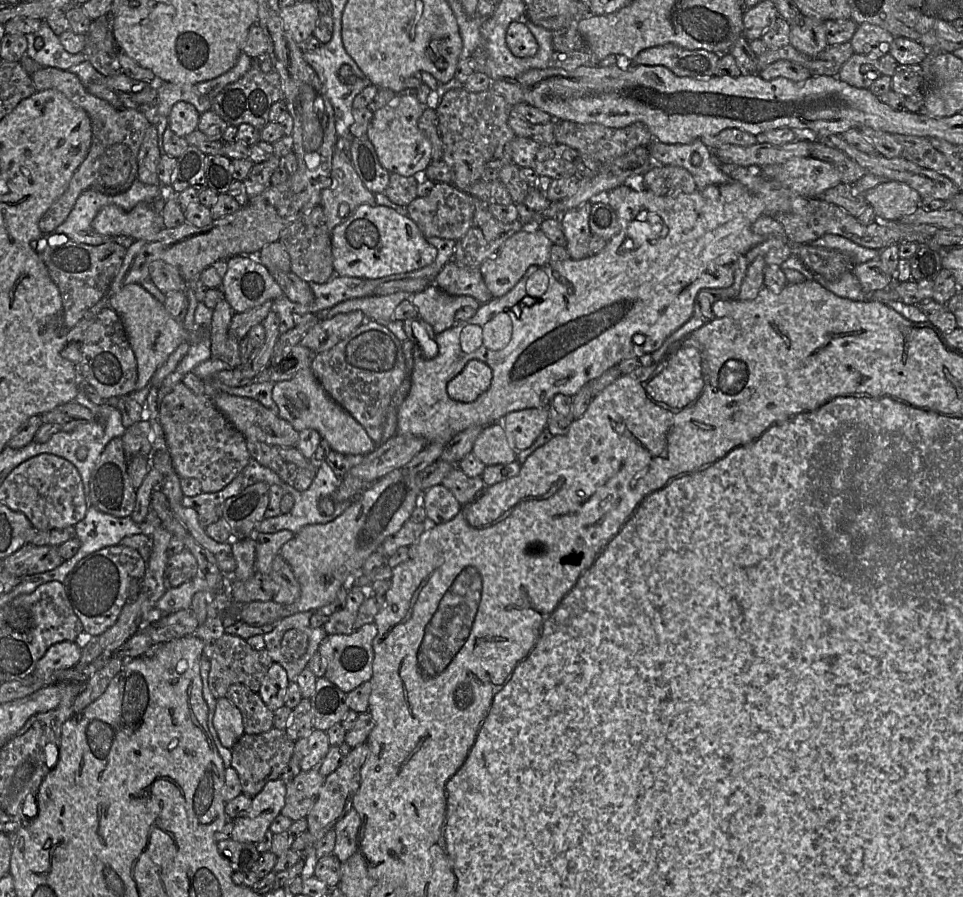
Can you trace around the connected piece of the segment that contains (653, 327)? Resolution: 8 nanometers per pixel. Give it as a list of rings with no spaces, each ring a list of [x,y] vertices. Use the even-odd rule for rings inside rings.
[[[813,156],[793,158],[783,164],[767,165],[758,170],[758,185],[755,185],[755,189],[748,189],[741,183],[735,181],[728,184],[709,185],[701,190],[696,189],[691,194],[679,193],[669,196],[657,196],[652,191],[641,187],[637,183],[632,183],[630,186],[621,185],[608,191],[601,198],[604,198],[615,210],[620,231],[607,242],[607,245],[601,252],[579,260],[570,258],[560,263],[549,262],[549,264],[543,267],[530,266],[524,276],[508,293],[501,297],[491,298],[490,301],[479,306],[473,317],[464,322],[457,322],[449,329],[437,334],[435,341],[438,345],[438,354],[434,358],[427,359],[423,357],[418,344],[414,344],[413,368],[410,375],[411,386],[409,393],[398,408],[397,434],[421,436],[428,443],[449,443],[454,436],[470,426],[488,426],[501,422],[505,415],[513,411],[531,407],[546,407],[548,411],[548,403],[554,395],[565,394],[574,397],[582,387],[602,375],[608,368],[618,366],[625,359],[641,357],[644,354],[652,354],[658,350],[667,337],[692,317],[699,292],[703,289],[719,289],[731,286],[734,282],[734,272],[738,258],[741,255],[746,255],[751,248],[765,242],[769,238],[769,236],[756,234],[752,231],[753,223],[761,215],[773,217],[778,213],[790,212],[790,206],[795,197],[820,198],[826,190],[841,184],[839,171],[832,164],[816,159]],[[501,312],[506,312],[510,316],[513,325],[512,336],[507,346],[499,350],[491,350],[481,345],[474,352],[465,353],[460,346],[460,335],[463,328],[467,325],[478,325],[483,328],[491,318]],[[475,358],[486,363],[492,369],[491,385],[473,402],[460,402],[450,398],[447,393],[447,384],[462,371],[461,367],[468,359]]]

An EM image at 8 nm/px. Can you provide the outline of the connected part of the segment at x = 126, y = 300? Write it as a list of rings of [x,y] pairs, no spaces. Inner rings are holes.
[[[128,284],[117,294],[108,296],[109,307],[119,315],[135,354],[138,371],[136,390],[142,390],[180,344],[185,341],[189,344],[194,342],[192,334],[183,327],[183,323],[177,322],[167,312],[164,303],[159,302],[140,284]]]

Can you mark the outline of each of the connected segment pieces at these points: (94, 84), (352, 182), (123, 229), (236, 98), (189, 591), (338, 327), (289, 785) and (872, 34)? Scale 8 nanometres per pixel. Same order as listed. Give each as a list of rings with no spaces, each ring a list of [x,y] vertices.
[[[86,59],[68,70],[78,76],[90,94],[106,100],[116,109],[126,108],[119,100],[118,93],[108,88],[105,84],[105,76],[98,72],[89,60]]]
[[[339,137],[332,158],[331,178],[333,184],[322,190],[320,204],[330,233],[343,221],[339,214],[341,204],[349,206],[349,213],[363,204],[377,205],[375,194],[363,185],[349,154],[340,148]]]
[[[145,202],[137,204],[130,211],[115,205],[105,206],[93,219],[92,227],[104,236],[126,236],[134,240],[150,238],[166,228],[161,214]]]
[[[252,58],[250,69],[236,82],[228,84],[214,98],[211,110],[219,115],[229,125],[238,127],[241,124],[250,124],[258,130],[262,130],[269,121],[271,106],[284,99],[281,79],[276,70],[262,71],[260,59]]]
[[[197,575],[177,587],[168,589],[157,601],[156,610],[168,615],[179,610],[190,609],[192,598],[199,591],[210,594],[210,587],[204,578]]]
[[[359,310],[336,314],[310,329],[299,344],[315,354],[325,352],[345,339],[365,321],[365,315]]]
[[[318,768],[300,771],[286,783],[285,804],[280,814],[293,821],[306,817],[315,804],[320,789],[325,781]]]
[[[862,23],[857,26],[850,43],[856,54],[879,59],[889,53],[894,38],[880,26]]]

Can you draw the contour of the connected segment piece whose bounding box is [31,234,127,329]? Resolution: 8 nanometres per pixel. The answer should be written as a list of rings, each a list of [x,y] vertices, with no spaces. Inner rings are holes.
[[[49,234],[43,235],[31,245],[45,263],[51,279],[59,288],[64,322],[71,329],[90,308],[108,295],[110,285],[123,263],[127,249],[112,241],[94,246],[69,240],[61,246],[51,246],[48,243],[50,238]]]

